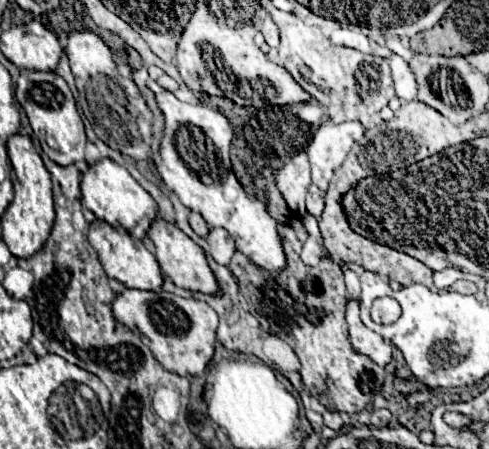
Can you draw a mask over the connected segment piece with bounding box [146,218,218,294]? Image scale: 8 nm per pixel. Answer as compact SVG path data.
M154 218L146 236L152 240L154 244L154 256L162 268L162 272L166 276L172 278L172 282L178 288L186 288L186 290L196 290L196 292L204 292L204 294L218 294L218 286L216 286L216 278L206 262L206 256L202 252L202 248L190 240L176 224L166 222L162 218Z

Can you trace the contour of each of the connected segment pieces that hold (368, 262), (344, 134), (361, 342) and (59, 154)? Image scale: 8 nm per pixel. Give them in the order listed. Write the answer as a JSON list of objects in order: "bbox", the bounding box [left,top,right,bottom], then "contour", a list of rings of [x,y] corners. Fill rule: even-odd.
[{"bbox":[318,196,434,290],"contour":[[[326,196],[326,208],[318,220],[318,226],[320,226],[320,232],[322,232],[322,238],[324,238],[324,246],[326,250],[330,252],[330,256],[334,256],[336,260],[342,260],[346,264],[358,264],[362,266],[364,270],[370,270],[370,272],[376,272],[376,274],[382,274],[382,276],[388,276],[388,278],[394,278],[402,286],[409,286],[411,284],[424,284],[428,286],[430,290],[434,290],[432,286],[432,270],[428,266],[424,266],[422,262],[418,262],[416,258],[404,254],[404,252],[398,252],[390,246],[384,246],[384,244],[378,244],[374,240],[368,240],[360,234],[356,234],[348,220],[346,220],[346,212],[344,212],[344,204],[342,204],[342,198],[344,196]]]},{"bbox":[306,122,364,190],"contour":[[[358,122],[322,124],[306,148],[312,164],[312,182],[322,190],[328,190],[334,170],[346,160],[350,148],[362,138],[362,134],[364,130]]]},{"bbox":[346,302,392,366],"contour":[[[348,302],[346,306],[346,322],[350,326],[350,342],[358,354],[368,356],[378,366],[388,366],[392,360],[392,346],[386,344],[378,334],[368,330],[358,314],[358,304]]]},{"bbox":[16,70,86,166],"contour":[[[22,70],[16,82],[16,100],[24,108],[34,134],[40,140],[44,154],[56,164],[68,166],[84,160],[86,134],[82,118],[76,110],[74,96],[64,78],[54,72],[38,72],[38,70]]]}]

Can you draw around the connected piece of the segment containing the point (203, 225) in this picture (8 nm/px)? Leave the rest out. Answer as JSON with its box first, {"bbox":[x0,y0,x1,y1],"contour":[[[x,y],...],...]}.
{"bbox":[189,211,209,238],"contour":[[[191,211],[189,216],[189,224],[194,232],[199,236],[205,238],[208,235],[209,226],[199,213]]]}

